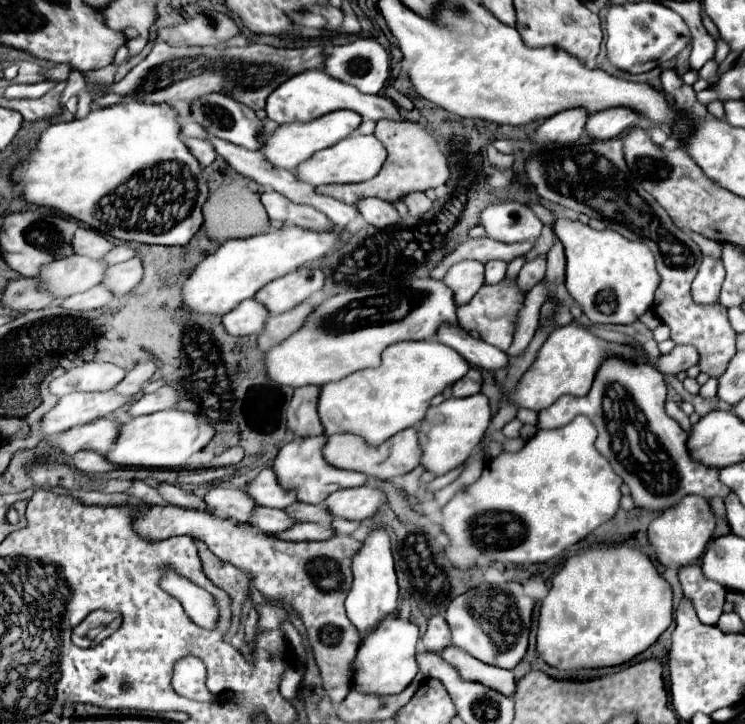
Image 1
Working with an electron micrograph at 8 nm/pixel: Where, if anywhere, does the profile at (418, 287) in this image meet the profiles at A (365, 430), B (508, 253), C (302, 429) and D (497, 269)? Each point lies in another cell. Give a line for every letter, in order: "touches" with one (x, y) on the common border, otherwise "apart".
A: touches (380, 359)
B: touches (435, 278)
C: touches (307, 384)
D: apart

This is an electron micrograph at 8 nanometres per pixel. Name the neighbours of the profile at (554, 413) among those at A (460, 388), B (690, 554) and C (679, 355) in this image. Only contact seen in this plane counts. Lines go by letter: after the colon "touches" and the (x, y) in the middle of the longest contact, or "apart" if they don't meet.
A: apart
B: touches (684, 497)
C: touches (657, 370)

